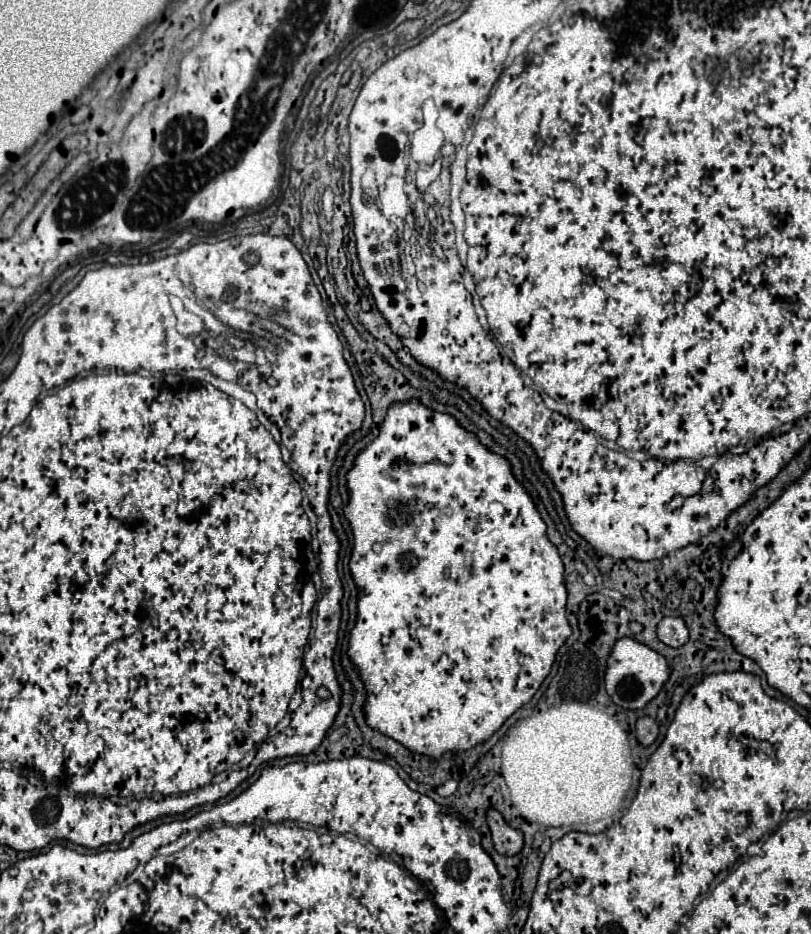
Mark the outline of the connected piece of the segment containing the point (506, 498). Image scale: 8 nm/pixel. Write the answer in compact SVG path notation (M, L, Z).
M411 400L407 404L395 402L389 406L379 436L355 456L353 468L347 472L347 490L349 504L343 512L353 530L353 552L349 560L349 570L359 590L357 622L351 630L347 654L349 660L357 666L359 678L365 684L367 700L363 704L363 714L367 726L397 740L411 752L431 756L435 760L439 760L447 752L465 752L477 744L487 742L513 712L517 712L533 698L533 694L551 672L559 648L571 636L571 626L565 612L567 588L563 584L563 560L557 548L547 538L547 526L537 512L531 494L517 482L505 456L487 450L479 442L477 434L465 430L455 420L455 416L431 410L421 404L421 400Z

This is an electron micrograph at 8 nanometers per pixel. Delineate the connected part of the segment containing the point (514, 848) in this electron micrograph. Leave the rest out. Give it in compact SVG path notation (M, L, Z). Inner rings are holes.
M491 808L491 810L487 812L487 824L489 824L491 834L493 834L495 850L497 850L499 854L515 856L515 854L521 852L521 848L523 848L523 832L511 828L497 810Z

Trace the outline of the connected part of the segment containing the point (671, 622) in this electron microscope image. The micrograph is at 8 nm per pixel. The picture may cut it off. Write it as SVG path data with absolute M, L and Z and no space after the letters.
M667 616L659 622L657 636L663 644L667 644L671 648L679 648L679 646L687 644L687 640L689 640L689 632L687 632L685 622L681 618L673 618L673 616Z

